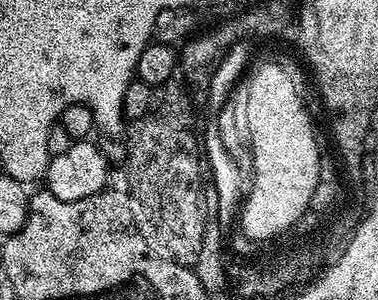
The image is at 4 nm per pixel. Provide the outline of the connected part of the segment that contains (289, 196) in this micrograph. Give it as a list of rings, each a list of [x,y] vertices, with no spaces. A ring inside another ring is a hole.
[[[267,67],[267,71],[258,71],[251,75],[251,84],[247,87],[247,123],[251,126],[251,163],[255,166],[255,176],[250,176],[249,190],[241,203],[241,231],[248,240],[265,241],[275,239],[282,231],[294,228],[302,215],[309,210],[315,187],[319,184],[319,158],[321,148],[311,143],[311,131],[307,131],[307,119],[299,111],[299,99],[295,99],[295,87],[283,71]]]

